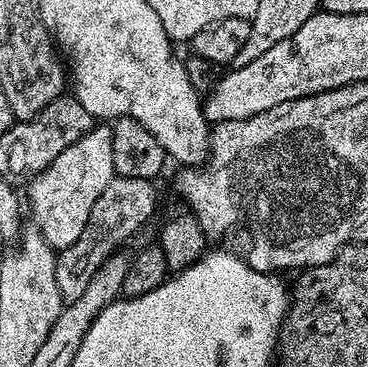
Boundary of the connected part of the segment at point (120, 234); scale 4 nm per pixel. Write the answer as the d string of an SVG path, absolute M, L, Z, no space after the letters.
M114 175L113 180L99 194L95 206L91 206L91 218L87 218L87 226L83 226L83 234L71 246L57 252L55 266L55 282L59 286L59 294L65 304L83 298L83 290L87 290L87 282L95 278L95 270L99 270L109 261L121 247L148 222L157 208L157 192L154 181L143 178L123 178Z

